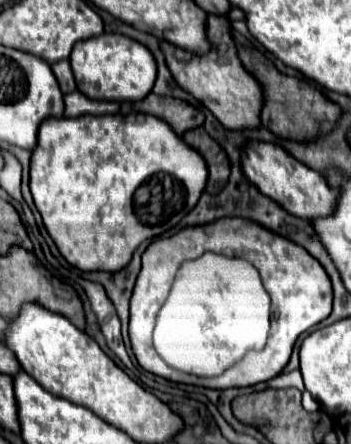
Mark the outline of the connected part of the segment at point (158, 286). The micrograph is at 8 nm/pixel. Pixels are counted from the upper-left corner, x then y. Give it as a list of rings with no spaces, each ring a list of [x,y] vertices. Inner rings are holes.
[[[237,217],[231,219],[219,219],[207,225],[197,225],[197,227],[185,227],[179,233],[175,233],[169,239],[159,239],[151,243],[145,253],[143,253],[143,263],[141,263],[141,273],[137,277],[133,297],[131,297],[131,321],[129,321],[129,339],[133,353],[137,357],[137,363],[175,383],[189,383],[189,385],[199,385],[199,387],[211,387],[211,389],[229,389],[229,387],[249,387],[261,381],[269,381],[277,377],[283,367],[289,363],[293,345],[297,337],[315,327],[319,321],[327,319],[331,313],[331,301],[333,301],[333,291],[331,291],[331,281],[327,273],[321,269],[319,261],[311,257],[301,245],[287,241],[285,237],[279,237],[277,233],[271,233],[269,229],[263,229],[255,221],[243,221]],[[205,251],[221,253],[227,257],[243,257],[251,261],[251,265],[261,273],[263,287],[267,289],[271,297],[271,331],[267,345],[259,353],[247,353],[247,357],[227,369],[227,373],[221,373],[217,377],[195,377],[183,371],[177,371],[169,367],[159,353],[153,347],[151,335],[155,329],[155,319],[157,313],[167,299],[167,293],[171,289],[171,281],[181,267],[183,261],[201,257]]]

